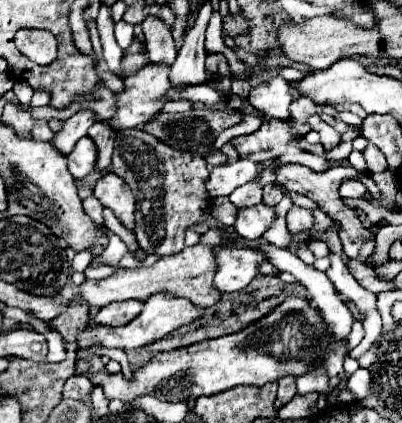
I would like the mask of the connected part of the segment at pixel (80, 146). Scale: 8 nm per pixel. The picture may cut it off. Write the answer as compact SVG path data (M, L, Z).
M83 136L75 144L73 152L67 156L67 166L69 166L69 172L73 174L73 178L85 178L95 168L95 158L97 158L95 144L91 142L91 138Z

